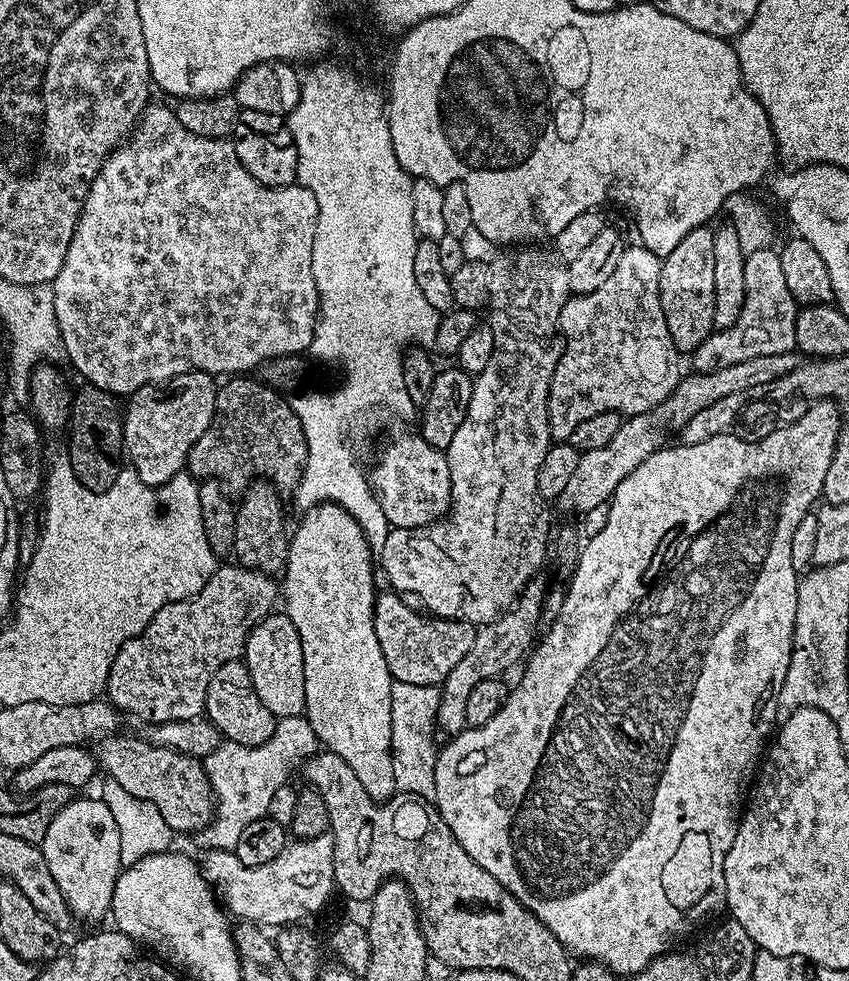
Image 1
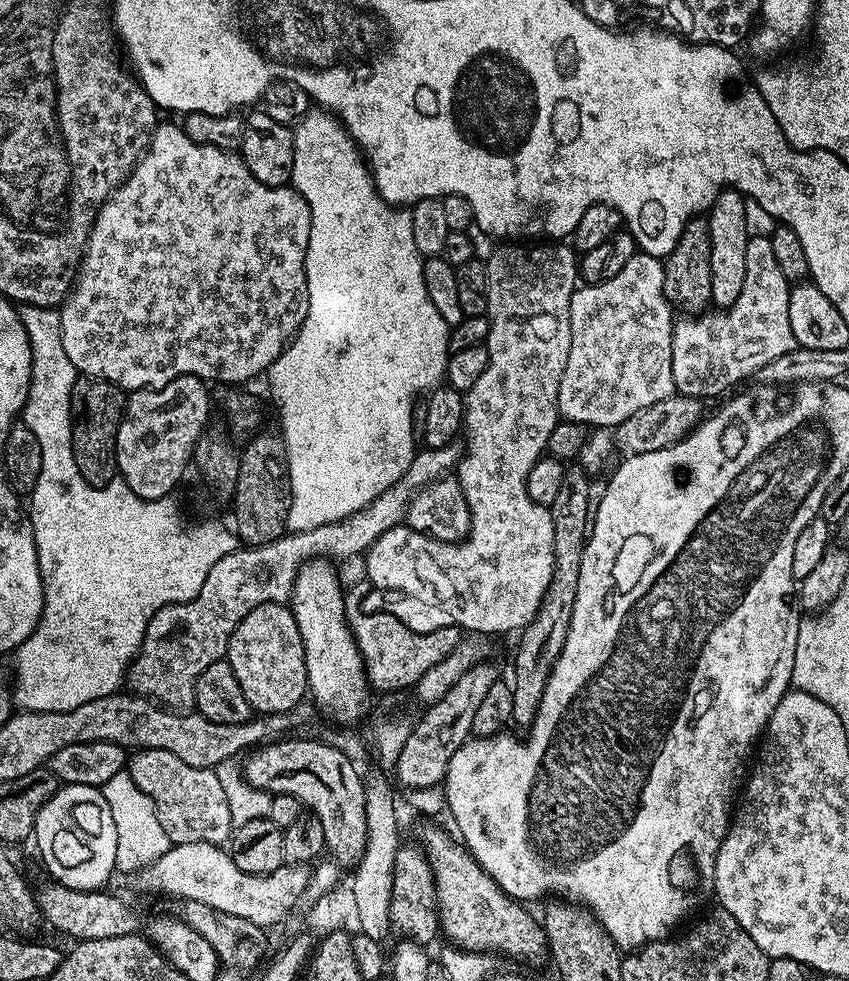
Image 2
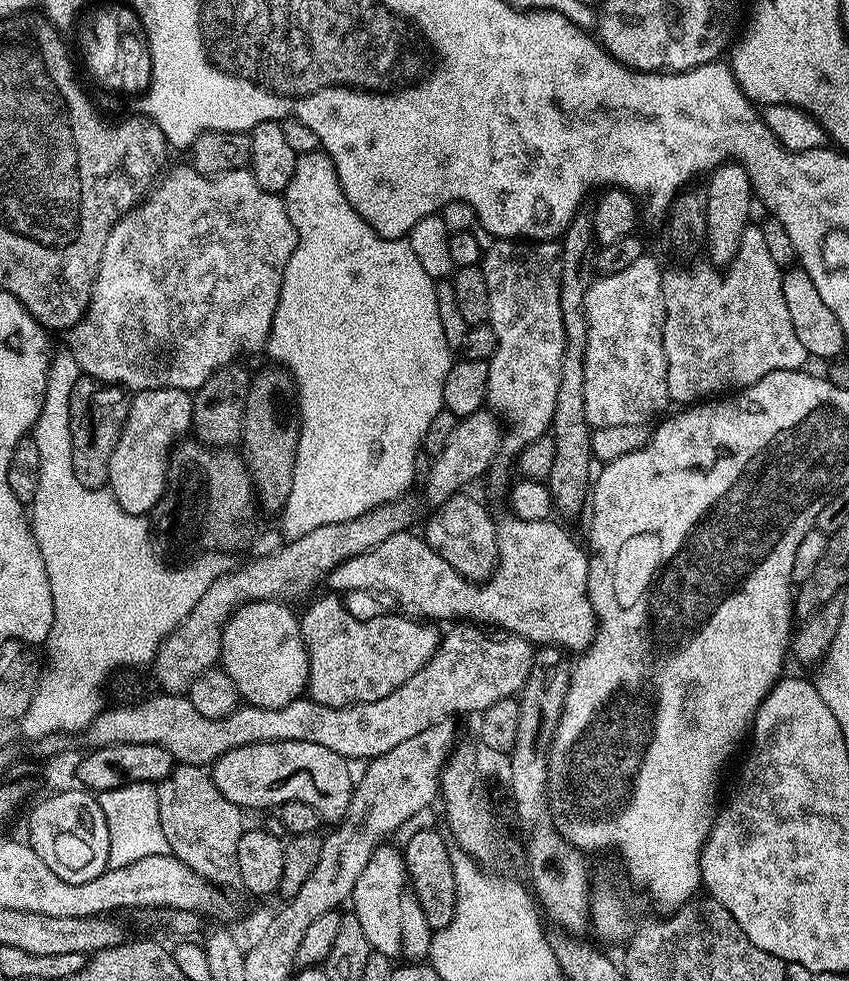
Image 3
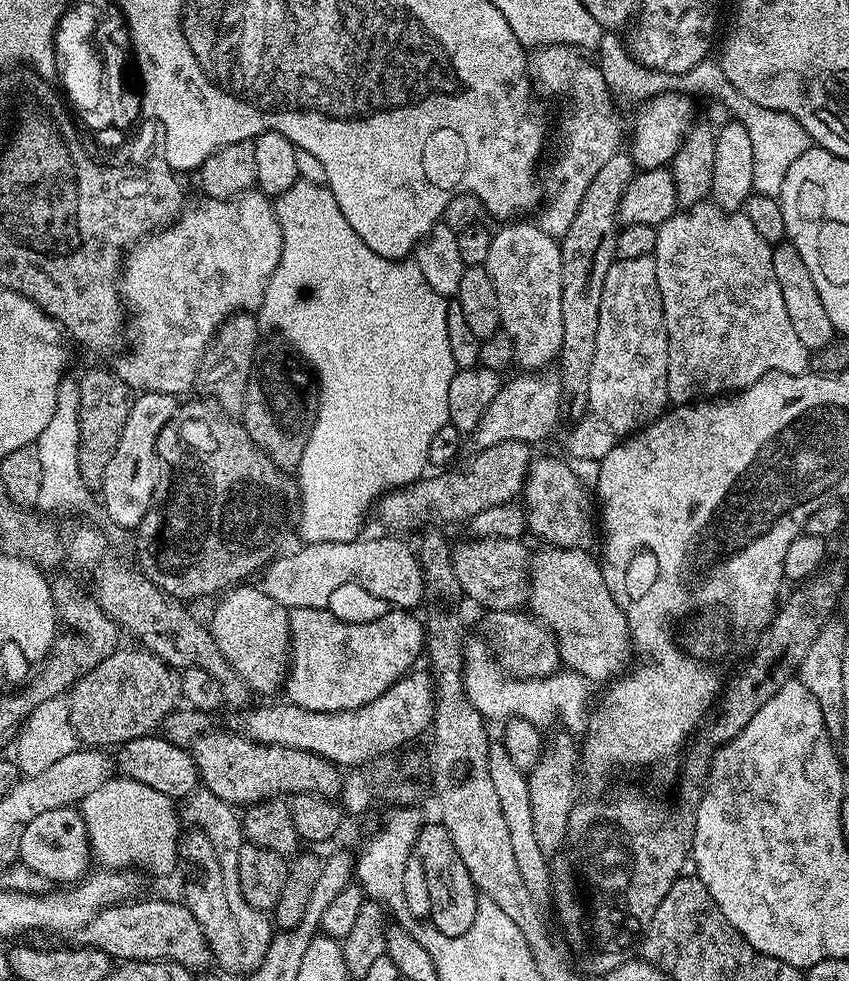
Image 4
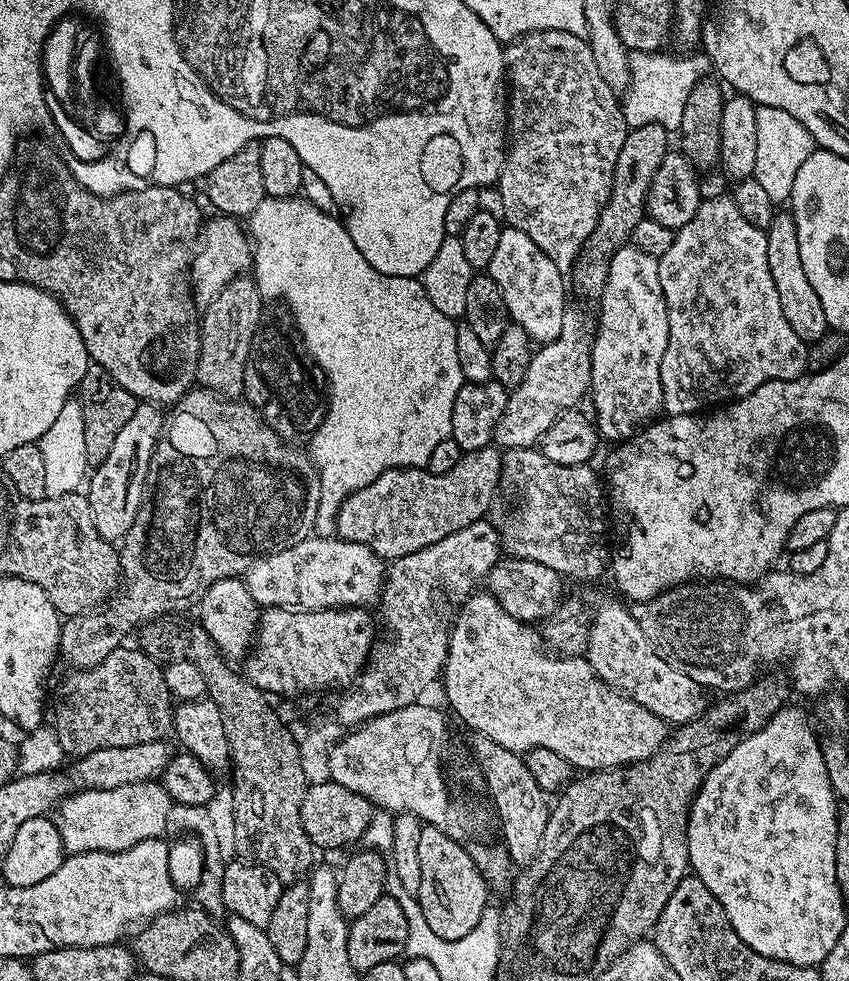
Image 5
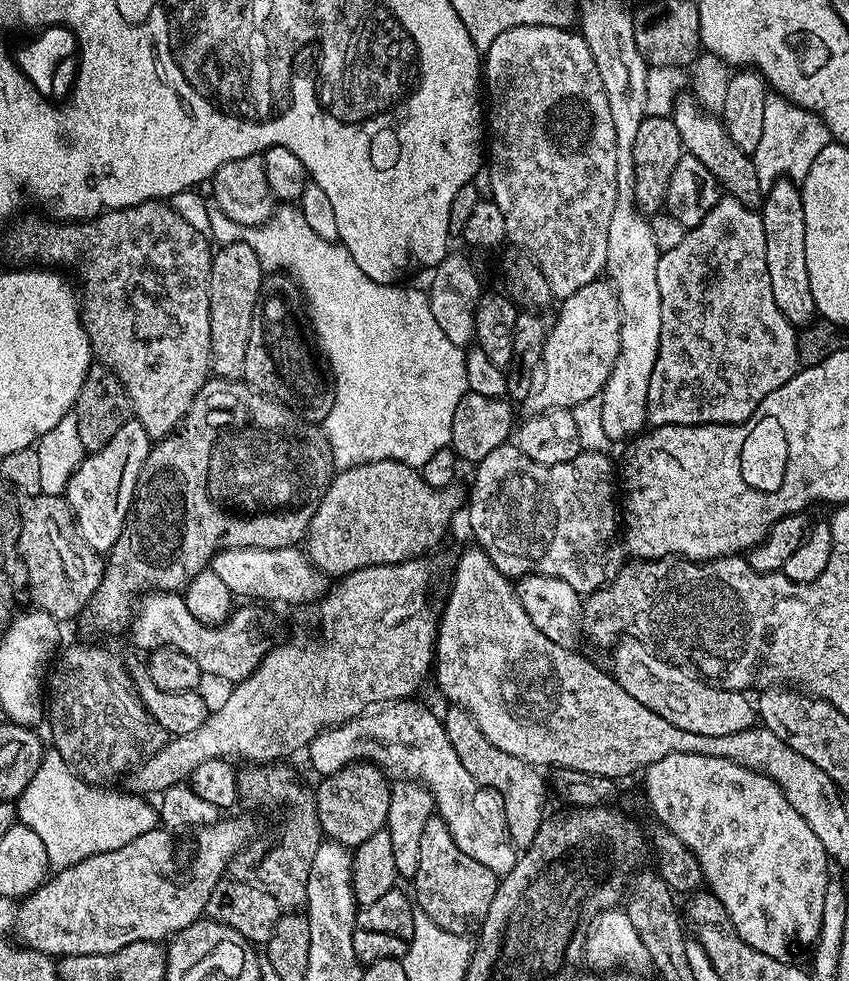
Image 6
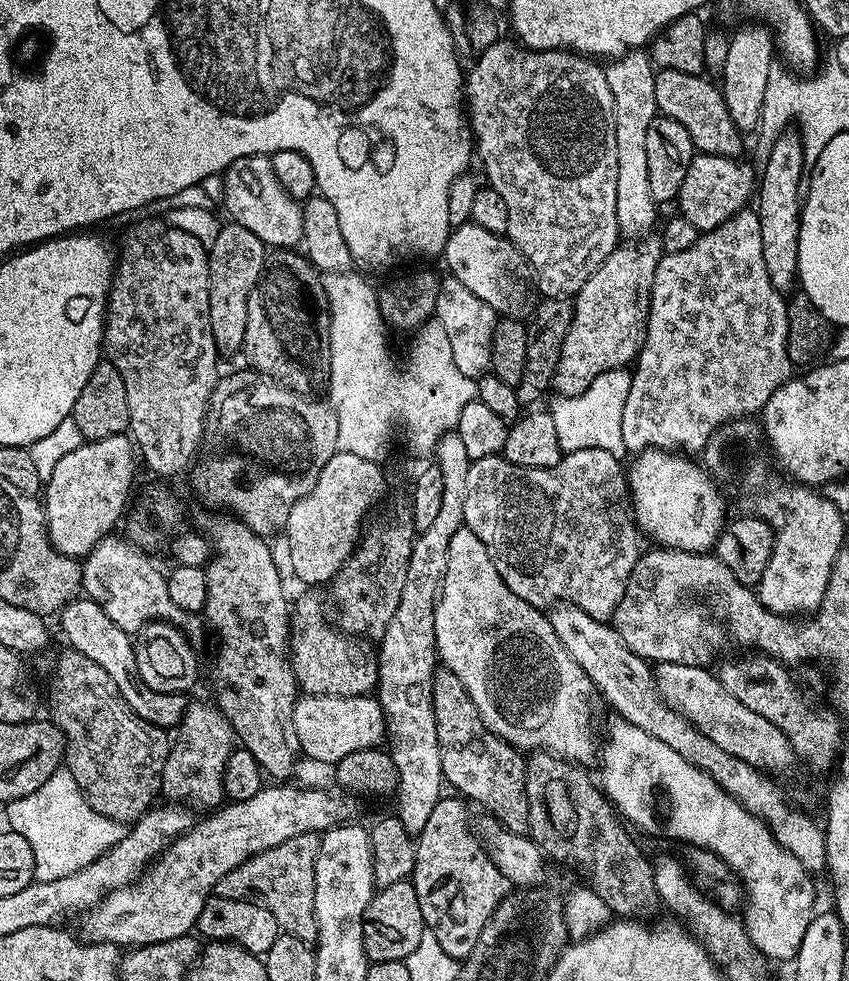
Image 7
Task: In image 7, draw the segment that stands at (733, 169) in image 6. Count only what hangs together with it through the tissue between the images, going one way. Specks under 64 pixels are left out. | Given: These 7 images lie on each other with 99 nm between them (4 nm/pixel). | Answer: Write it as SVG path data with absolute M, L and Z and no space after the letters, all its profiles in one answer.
M659 69L654 82L656 111L659 115L674 118L674 122L682 122L682 126L686 126L692 147L697 153L706 156L743 157L745 137L734 124L733 118L730 118L721 89L715 83L712 85L707 78L709 79L704 74L695 76L682 74L682 70Z

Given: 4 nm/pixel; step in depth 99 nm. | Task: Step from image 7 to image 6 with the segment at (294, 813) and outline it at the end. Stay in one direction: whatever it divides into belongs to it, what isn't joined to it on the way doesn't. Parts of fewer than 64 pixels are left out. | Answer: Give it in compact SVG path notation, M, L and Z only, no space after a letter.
M240 816L233 820L222 818L217 824L209 824L207 828L199 829L195 833L196 853L192 856L192 865L185 876L176 873L176 844L172 841L173 833L163 826L142 834L142 838L134 838L134 842L126 842L126 846L118 850L91 856L70 868L61 868L45 880L38 890L19 901L15 939L23 947L59 958L78 954L110 954L114 950L122 950L122 946L130 946L130 942L160 942L171 938L205 915L204 907L206 902L210 902L214 886L218 886L218 882L225 879L227 872L224 871L227 870L228 863L243 850L244 843L255 832L255 826Z

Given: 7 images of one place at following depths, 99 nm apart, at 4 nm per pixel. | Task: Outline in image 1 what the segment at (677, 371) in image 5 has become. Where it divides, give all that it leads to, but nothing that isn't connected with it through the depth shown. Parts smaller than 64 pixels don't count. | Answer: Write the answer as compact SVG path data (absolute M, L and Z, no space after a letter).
M775 247L755 251L745 256L746 298L738 320L732 326L713 331L702 342L694 356L700 361L696 372L713 372L734 362L746 362L746 358L762 358L762 354L782 354L796 348L796 314L798 305L786 286L782 275L782 262Z

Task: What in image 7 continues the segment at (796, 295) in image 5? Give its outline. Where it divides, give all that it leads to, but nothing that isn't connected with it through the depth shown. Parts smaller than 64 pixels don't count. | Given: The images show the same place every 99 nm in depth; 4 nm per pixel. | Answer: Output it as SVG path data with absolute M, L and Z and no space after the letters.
M786 130L782 132L780 136L778 136L776 140L774 140L771 143L770 148L772 148L772 150L768 154L768 161L766 161L764 164L764 172L762 168L762 171L759 173L758 176L758 200L760 196L760 208L758 207L758 215L760 218L760 225L762 226L762 258L766 258L766 274L770 274L770 282L774 282L774 286L782 294L788 294L793 291L793 289L791 290L792 287L794 289L797 287L798 277L800 275L800 271L798 270L798 238L800 237L800 210L802 207L802 185L805 183L806 180L806 161L804 159L804 142L799 131Z

